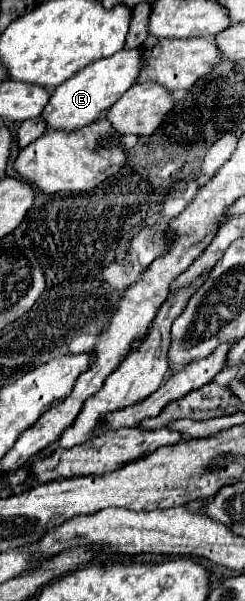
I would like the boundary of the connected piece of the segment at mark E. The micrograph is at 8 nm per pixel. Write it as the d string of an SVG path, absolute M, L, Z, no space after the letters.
M121 49L115 55L109 55L107 59L99 59L91 65L87 65L83 71L79 71L73 79L61 83L49 99L49 105L43 111L43 117L49 125L49 129L65 129L73 131L79 127L85 127L87 123L93 123L107 115L107 109L127 91L135 85L139 71L143 69L143 57L137 49Z

